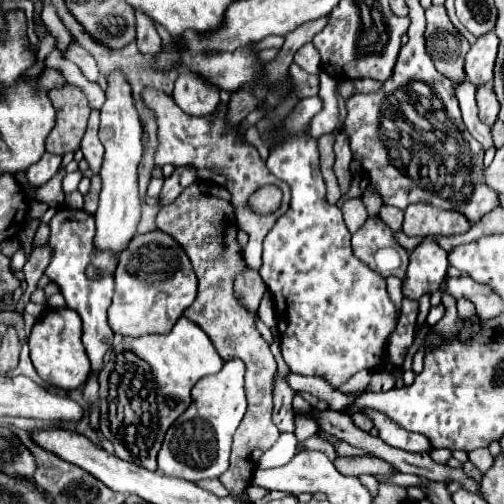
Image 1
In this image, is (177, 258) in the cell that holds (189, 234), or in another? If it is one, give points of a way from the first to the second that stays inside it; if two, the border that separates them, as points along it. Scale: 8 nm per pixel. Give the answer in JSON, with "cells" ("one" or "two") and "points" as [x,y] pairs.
{"cells":"two","points":[[158,230],[171,235],[179,245],[184,247],[198,279],[196,299],[183,313],[183,316]]}

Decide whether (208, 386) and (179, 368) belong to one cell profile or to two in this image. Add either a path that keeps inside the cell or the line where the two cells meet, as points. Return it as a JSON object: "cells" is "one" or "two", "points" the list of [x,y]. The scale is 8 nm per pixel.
{"cells":"two","points":[[160,450],[169,427],[191,405],[191,389],[203,377],[218,373],[223,368],[226,360]]}

